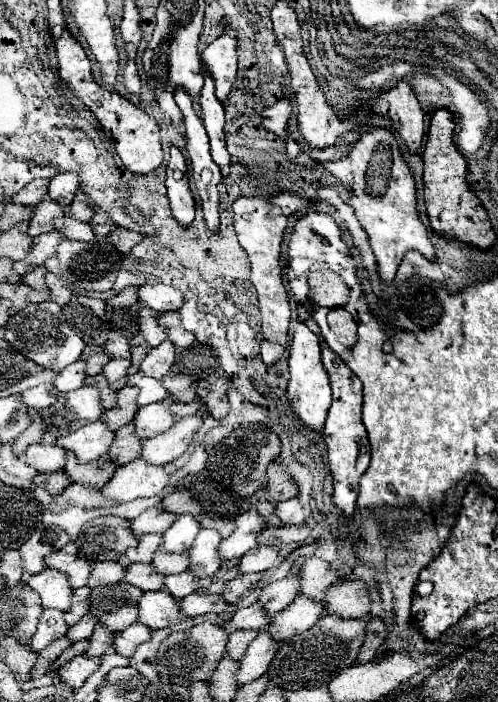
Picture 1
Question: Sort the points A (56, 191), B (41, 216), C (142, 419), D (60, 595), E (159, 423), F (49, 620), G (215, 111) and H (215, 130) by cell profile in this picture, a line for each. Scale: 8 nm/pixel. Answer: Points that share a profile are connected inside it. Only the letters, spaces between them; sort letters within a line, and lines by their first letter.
A
B
C E
D
F
G H

